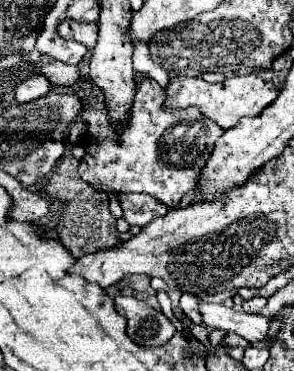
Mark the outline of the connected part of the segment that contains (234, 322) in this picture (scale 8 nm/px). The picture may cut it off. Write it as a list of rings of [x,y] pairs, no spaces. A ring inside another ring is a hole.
[[[199,304],[199,310],[203,314],[203,322],[209,328],[219,328],[223,332],[235,332],[243,336],[247,342],[265,342],[273,344],[275,336],[269,336],[269,320],[263,316],[247,314],[241,308],[233,310],[223,304]]]

